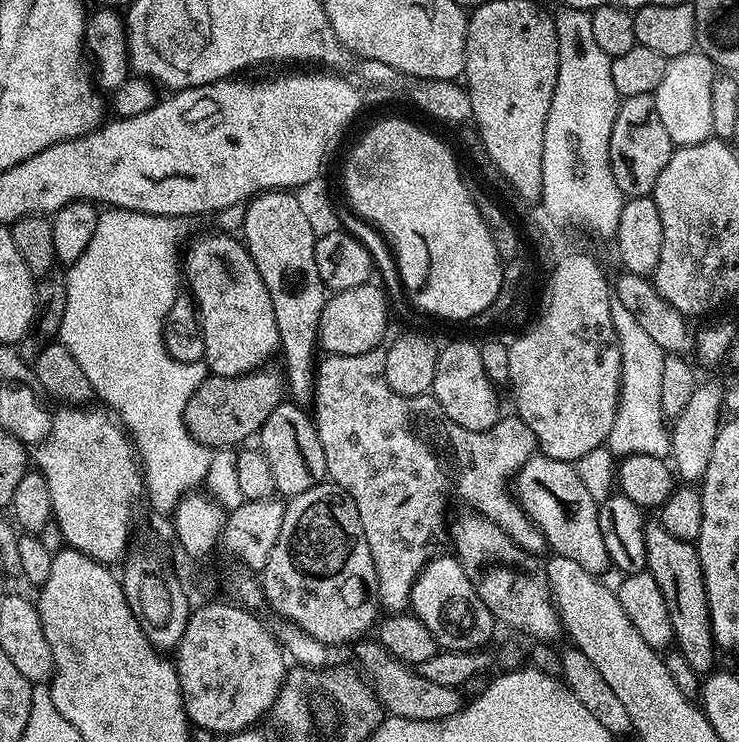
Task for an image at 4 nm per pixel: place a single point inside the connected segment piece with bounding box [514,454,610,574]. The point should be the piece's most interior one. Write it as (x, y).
(548, 490)

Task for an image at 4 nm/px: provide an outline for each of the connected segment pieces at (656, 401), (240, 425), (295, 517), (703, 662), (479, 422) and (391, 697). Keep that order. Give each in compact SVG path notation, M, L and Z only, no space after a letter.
M612 299L610 318L614 322L614 330L620 343L622 374L616 417L606 441L607 448L616 458L634 454L667 457L671 438L666 427L661 397L662 364L666 353L662 346L658 346L658 342L654 342L654 338L650 338L649 332L634 319L634 314L630 314L626 306L622 306L622 302Z
M265 366L245 376L213 376L209 374L186 402L184 421L188 433L212 450L228 450L257 435L272 411L285 399L286 376L279 367Z
M331 482L314 486L287 501L281 533L270 551L262 575L262 591L267 607L272 607L278 615L285 616L283 619L287 623L298 625L311 638L327 646L351 645L359 641L368 634L363 632L371 628L373 631L382 612L378 598L378 574L374 570L370 542L366 542L366 530L362 530L362 518L358 518L351 496Z
M658 522L645 523L644 537L648 563L646 570L652 575L654 582L658 582L662 598L666 598L666 610L670 614L675 647L682 654L682 658L690 662L697 674L711 673L718 649L712 633L706 582L700 556L696 553L696 545L682 538L674 538L674 534L670 534L670 530L666 530Z
M452 340L445 348L439 349L434 370L434 382L430 395L436 399L438 406L446 410L446 418L458 422L458 426L466 426L466 430L490 430L502 418L500 412L500 396L497 385L482 367L480 344L471 344L468 340Z
M375 639L367 640L355 645L355 663L364 679L376 692L380 706L388 716L411 720L445 720L464 707L466 700L465 697L460 697L460 688L438 686L438 682L429 682L428 679L422 678L422 674L416 672L415 667L391 656Z

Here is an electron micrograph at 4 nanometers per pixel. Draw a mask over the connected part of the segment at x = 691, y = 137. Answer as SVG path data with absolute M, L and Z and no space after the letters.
M699 50L669 59L666 74L654 95L658 118L662 118L662 126L666 126L666 134L670 134L673 145L685 148L712 136L710 90L717 75L716 65Z

